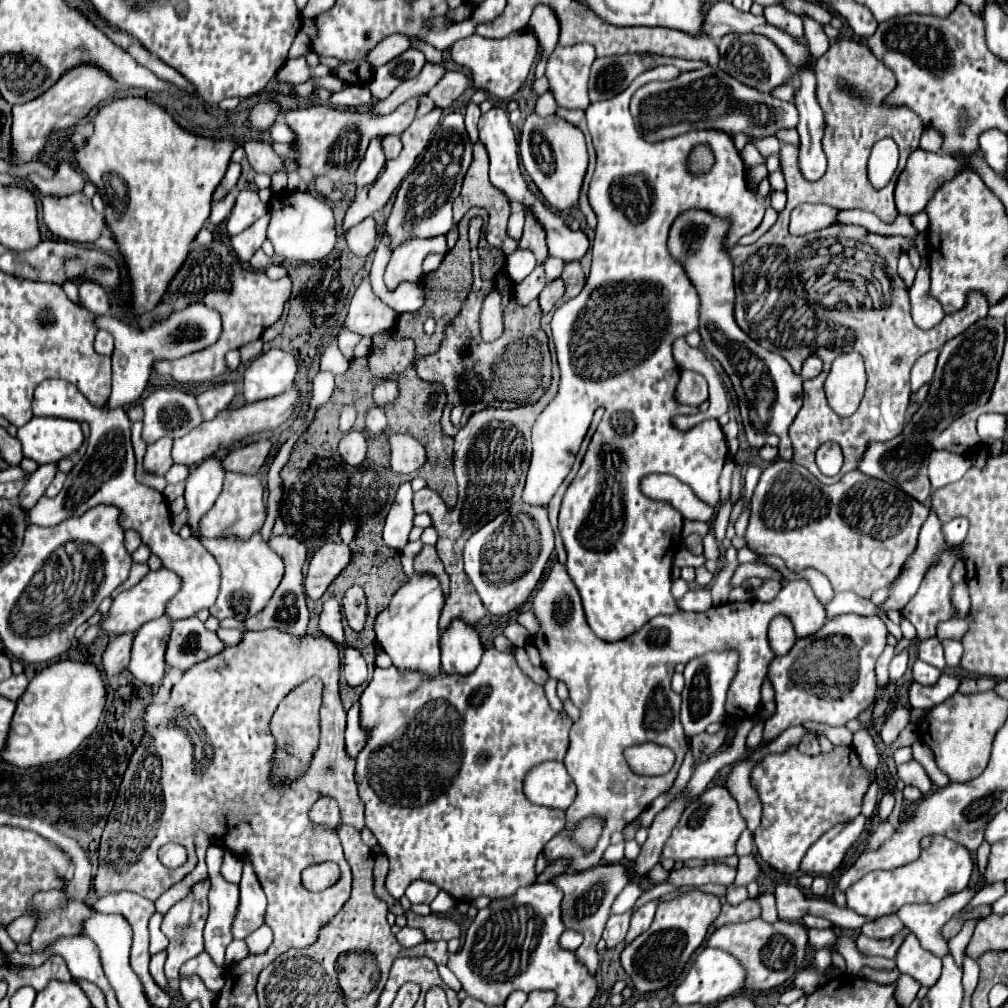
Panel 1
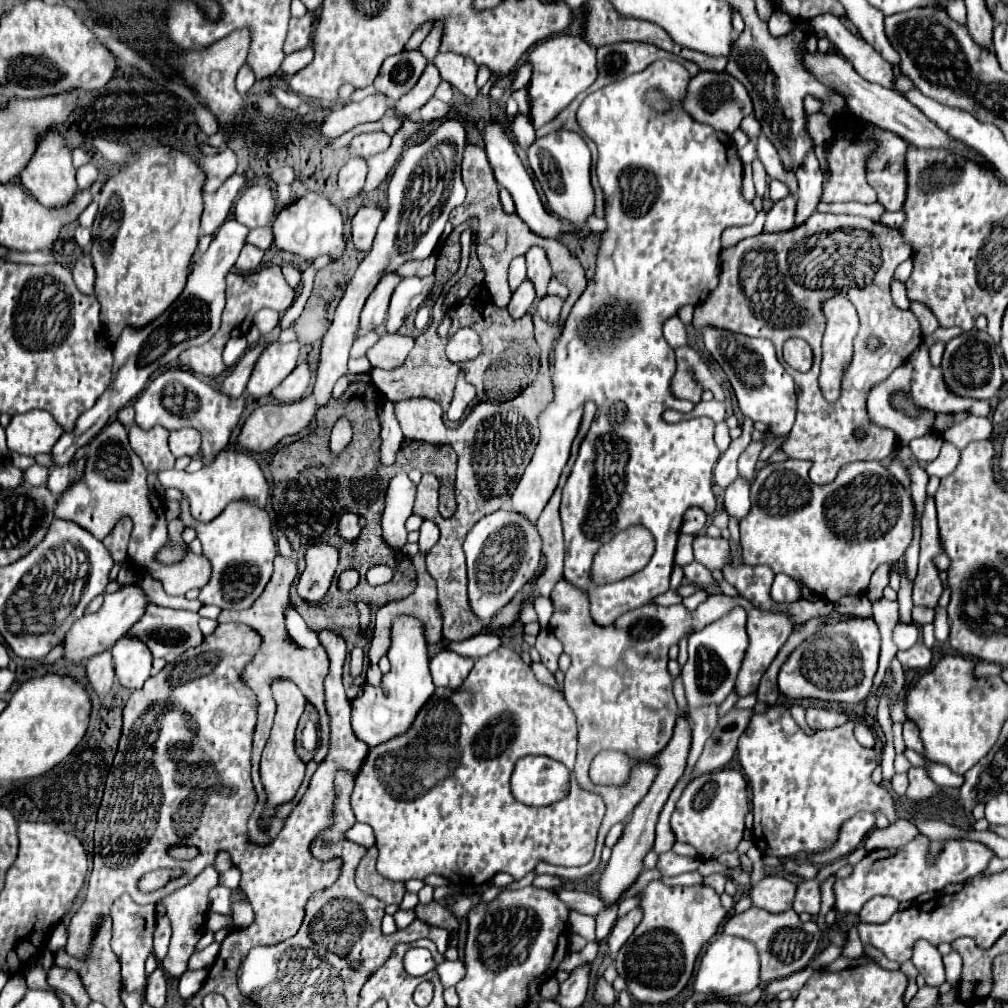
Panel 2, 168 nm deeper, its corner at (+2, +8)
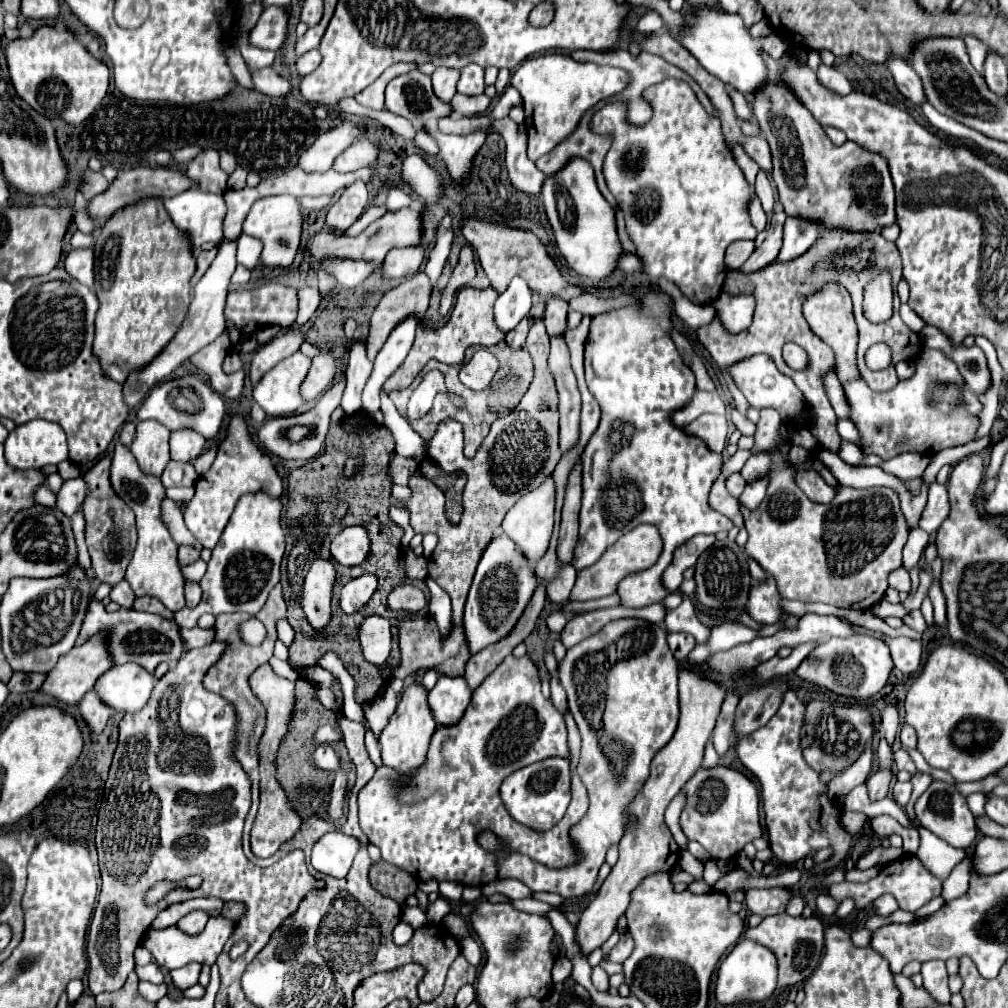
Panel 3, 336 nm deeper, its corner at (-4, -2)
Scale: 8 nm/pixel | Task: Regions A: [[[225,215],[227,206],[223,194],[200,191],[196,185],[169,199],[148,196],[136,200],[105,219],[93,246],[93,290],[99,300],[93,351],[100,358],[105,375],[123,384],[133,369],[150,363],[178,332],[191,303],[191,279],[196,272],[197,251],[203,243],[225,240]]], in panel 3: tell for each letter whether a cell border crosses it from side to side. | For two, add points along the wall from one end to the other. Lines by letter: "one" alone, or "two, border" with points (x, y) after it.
A: two, border (164, 200), (163, 206), (168, 216), (186, 233), (191, 241), (191, 246), (196, 251)

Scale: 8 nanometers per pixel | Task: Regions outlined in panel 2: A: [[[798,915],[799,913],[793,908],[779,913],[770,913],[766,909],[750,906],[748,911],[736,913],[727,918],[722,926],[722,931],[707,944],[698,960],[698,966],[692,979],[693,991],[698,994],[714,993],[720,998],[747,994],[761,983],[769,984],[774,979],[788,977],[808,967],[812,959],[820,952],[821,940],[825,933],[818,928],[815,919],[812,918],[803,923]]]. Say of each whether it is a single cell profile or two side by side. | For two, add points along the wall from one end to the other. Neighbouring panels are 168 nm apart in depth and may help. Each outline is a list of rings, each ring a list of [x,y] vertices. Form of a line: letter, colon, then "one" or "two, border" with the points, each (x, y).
A: two, border (720, 932), (746, 938), (754, 945), (758, 953), (760, 980), (762, 982)

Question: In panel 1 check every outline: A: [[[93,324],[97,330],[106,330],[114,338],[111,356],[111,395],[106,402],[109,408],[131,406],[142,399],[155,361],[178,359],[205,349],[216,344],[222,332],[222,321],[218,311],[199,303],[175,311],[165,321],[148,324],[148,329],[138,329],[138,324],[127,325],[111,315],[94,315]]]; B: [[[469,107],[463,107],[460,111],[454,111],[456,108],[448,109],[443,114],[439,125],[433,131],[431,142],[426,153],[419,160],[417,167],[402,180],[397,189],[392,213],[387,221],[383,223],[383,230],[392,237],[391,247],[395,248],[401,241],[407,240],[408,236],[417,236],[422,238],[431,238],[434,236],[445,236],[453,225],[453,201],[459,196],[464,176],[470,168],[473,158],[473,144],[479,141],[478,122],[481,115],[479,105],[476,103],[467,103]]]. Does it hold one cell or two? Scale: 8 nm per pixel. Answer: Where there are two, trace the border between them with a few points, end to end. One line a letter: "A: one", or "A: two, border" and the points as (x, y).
A: one
B: two, border (463, 110), (462, 116), (465, 131), (467, 137), (473, 143)

